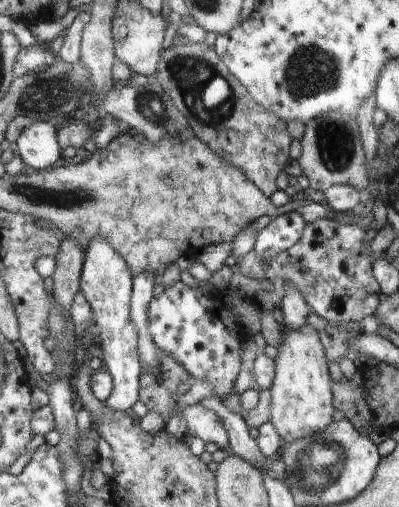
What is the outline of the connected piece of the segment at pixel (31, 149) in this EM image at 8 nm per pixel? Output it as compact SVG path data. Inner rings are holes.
M51 122L33 123L25 128L16 140L22 162L28 170L45 170L59 160L61 150Z

